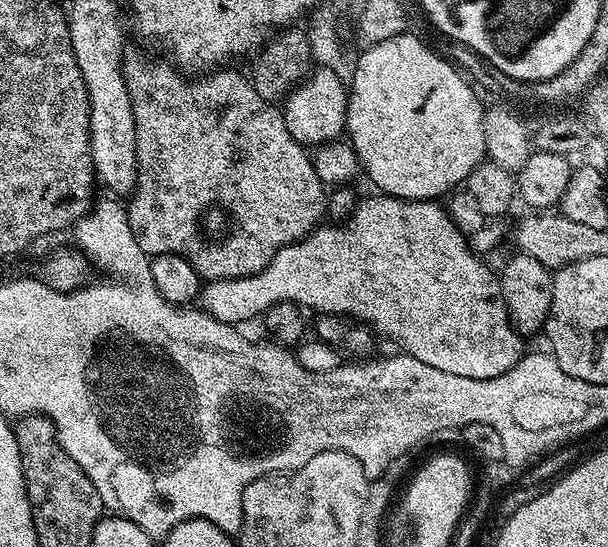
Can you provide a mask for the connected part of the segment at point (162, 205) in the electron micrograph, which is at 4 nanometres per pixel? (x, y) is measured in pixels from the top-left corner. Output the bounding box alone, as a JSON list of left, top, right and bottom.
[123,60,328,279]

